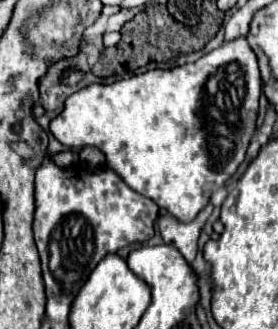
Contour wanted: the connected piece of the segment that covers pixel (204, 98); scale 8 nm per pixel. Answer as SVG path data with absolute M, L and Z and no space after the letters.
M245 35L237 37L233 41L225 41L219 49L207 53L205 57L201 57L195 63L183 65L183 67L175 67L175 69L153 69L147 71L143 75L133 75L129 79L121 79L115 81L113 85L89 85L79 89L77 93L73 93L67 101L65 101L65 109L51 121L51 133L67 147L87 147L93 145L97 149L101 149L101 153L107 159L107 165L117 171L123 181L137 193L145 195L147 199L153 199L161 209L167 209L169 215L173 215L177 221L181 223L191 223L197 213L209 203L209 195L223 187L225 181L237 171L237 167L243 163L249 141L251 141L251 133L255 133L255 119L257 119L257 111L259 111L259 97L261 97L261 75L259 75L259 63L257 63L257 55L255 51L249 47Z

